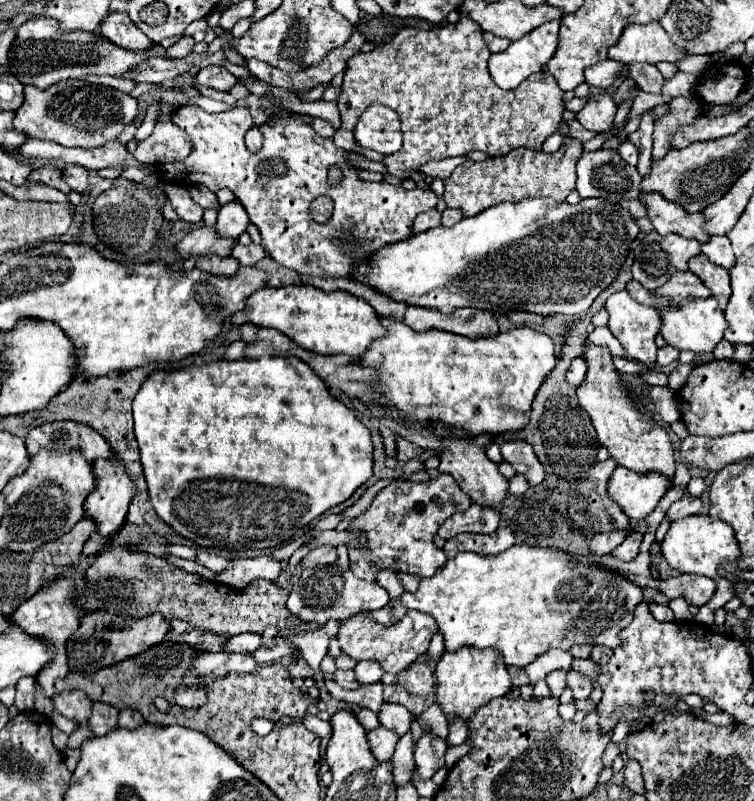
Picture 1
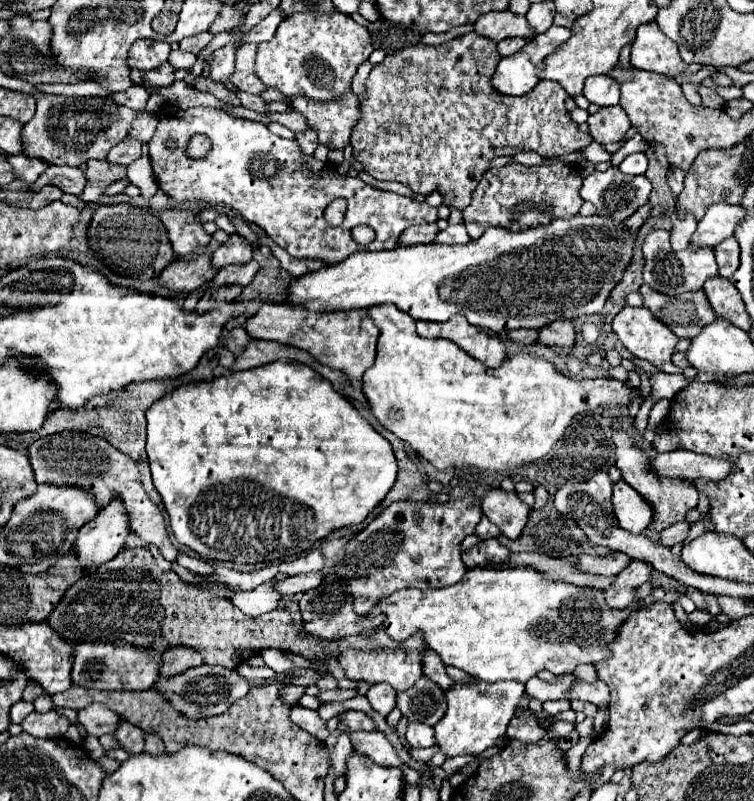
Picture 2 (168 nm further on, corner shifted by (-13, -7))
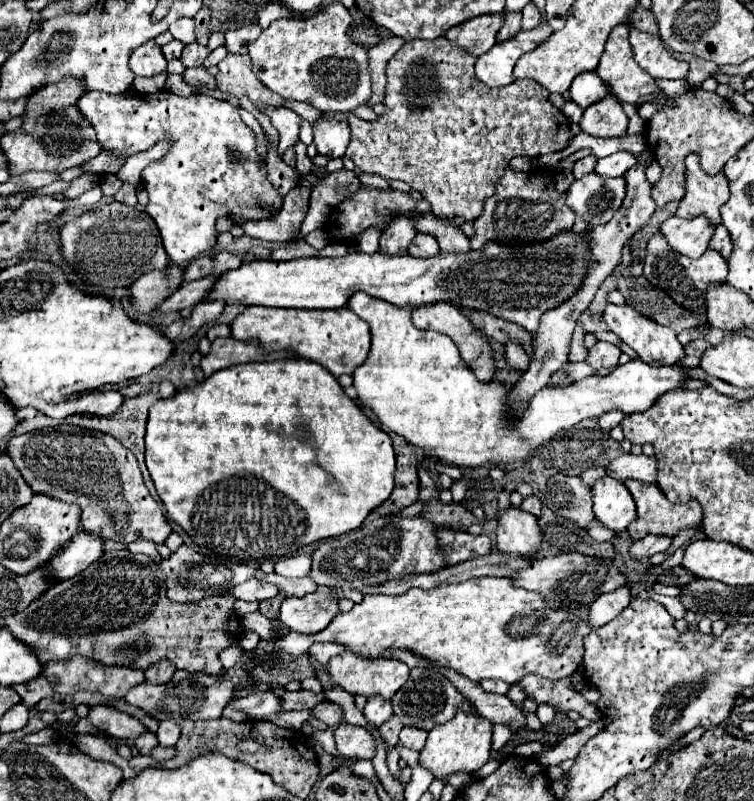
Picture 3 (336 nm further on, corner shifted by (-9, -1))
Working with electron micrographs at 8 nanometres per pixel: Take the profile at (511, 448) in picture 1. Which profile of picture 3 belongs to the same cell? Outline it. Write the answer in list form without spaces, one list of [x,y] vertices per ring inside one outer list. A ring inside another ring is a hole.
[[[537,495],[525,497],[523,503],[521,503],[521,509],[525,509],[525,511],[529,511],[529,513],[533,513],[533,515],[539,517],[539,513],[541,513],[541,501],[539,501],[539,497]]]

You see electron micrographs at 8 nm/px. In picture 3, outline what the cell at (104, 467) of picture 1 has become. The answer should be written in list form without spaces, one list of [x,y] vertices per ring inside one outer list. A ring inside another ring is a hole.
[[[75,533],[75,537],[71,537],[71,541],[49,561],[49,565],[55,571],[55,579],[63,581],[75,577],[103,555],[103,547],[105,541],[99,533]]]

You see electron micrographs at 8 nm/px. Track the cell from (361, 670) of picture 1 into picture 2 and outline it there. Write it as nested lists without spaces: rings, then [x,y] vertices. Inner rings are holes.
[[[377,683],[377,685],[371,685],[369,691],[367,691],[367,699],[371,703],[371,707],[381,713],[383,717],[387,717],[393,707],[395,707],[395,689],[391,689],[391,685],[387,683]]]

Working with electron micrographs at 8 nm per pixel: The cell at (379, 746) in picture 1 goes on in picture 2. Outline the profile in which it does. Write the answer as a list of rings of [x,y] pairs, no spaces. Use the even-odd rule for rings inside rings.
[[[349,731],[349,739],[353,745],[353,751],[369,757],[377,765],[397,767],[401,763],[401,759],[397,757],[397,751],[379,731]]]

